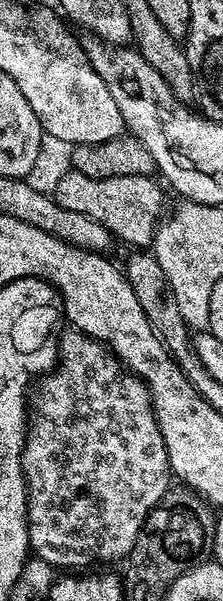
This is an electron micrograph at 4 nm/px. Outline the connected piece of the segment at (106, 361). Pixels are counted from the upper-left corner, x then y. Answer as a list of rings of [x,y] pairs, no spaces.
[[[76,330],[62,331],[59,339],[59,359],[55,367],[41,380],[37,393],[32,393],[31,407],[27,412],[27,427],[25,429],[25,445],[21,451],[21,469],[25,475],[27,489],[27,515],[29,518],[29,546],[35,550],[40,559],[47,561],[54,569],[71,568],[67,570],[81,570],[84,564],[93,564],[96,560],[124,561],[129,551],[135,546],[135,538],[139,530],[145,525],[149,511],[155,505],[162,503],[166,492],[170,491],[171,473],[169,458],[163,434],[157,425],[157,415],[153,412],[153,403],[149,400],[149,390],[140,376],[128,371],[112,351],[100,340],[91,338]]]

